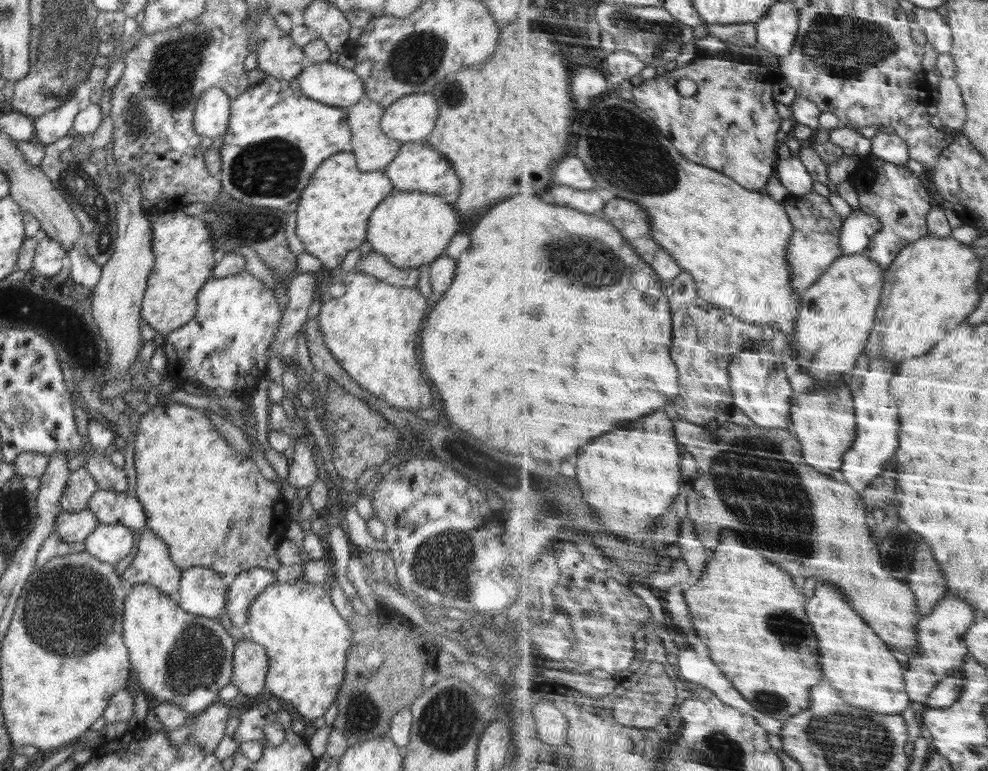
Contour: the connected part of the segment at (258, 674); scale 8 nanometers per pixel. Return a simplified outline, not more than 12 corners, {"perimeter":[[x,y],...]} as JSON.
{"perimeter":[[249,638],[235,644],[231,684],[254,697],[266,686],[268,657]]}

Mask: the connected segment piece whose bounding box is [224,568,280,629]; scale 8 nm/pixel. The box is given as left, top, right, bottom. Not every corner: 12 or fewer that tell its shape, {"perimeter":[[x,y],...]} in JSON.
{"perimeter":[[260,568],[242,572],[230,581],[224,613],[232,626],[247,624],[249,604],[280,571]]}

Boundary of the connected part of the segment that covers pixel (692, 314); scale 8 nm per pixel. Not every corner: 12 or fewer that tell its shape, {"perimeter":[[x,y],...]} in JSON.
{"perimeter":[[686,270],[674,306],[680,418],[705,427],[738,408],[733,356],[770,343],[699,295]]}

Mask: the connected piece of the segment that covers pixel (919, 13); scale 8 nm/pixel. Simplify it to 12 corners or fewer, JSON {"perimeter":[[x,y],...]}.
{"perimeter":[[916,6],[916,26],[939,53],[950,53],[955,36],[936,9]]}

